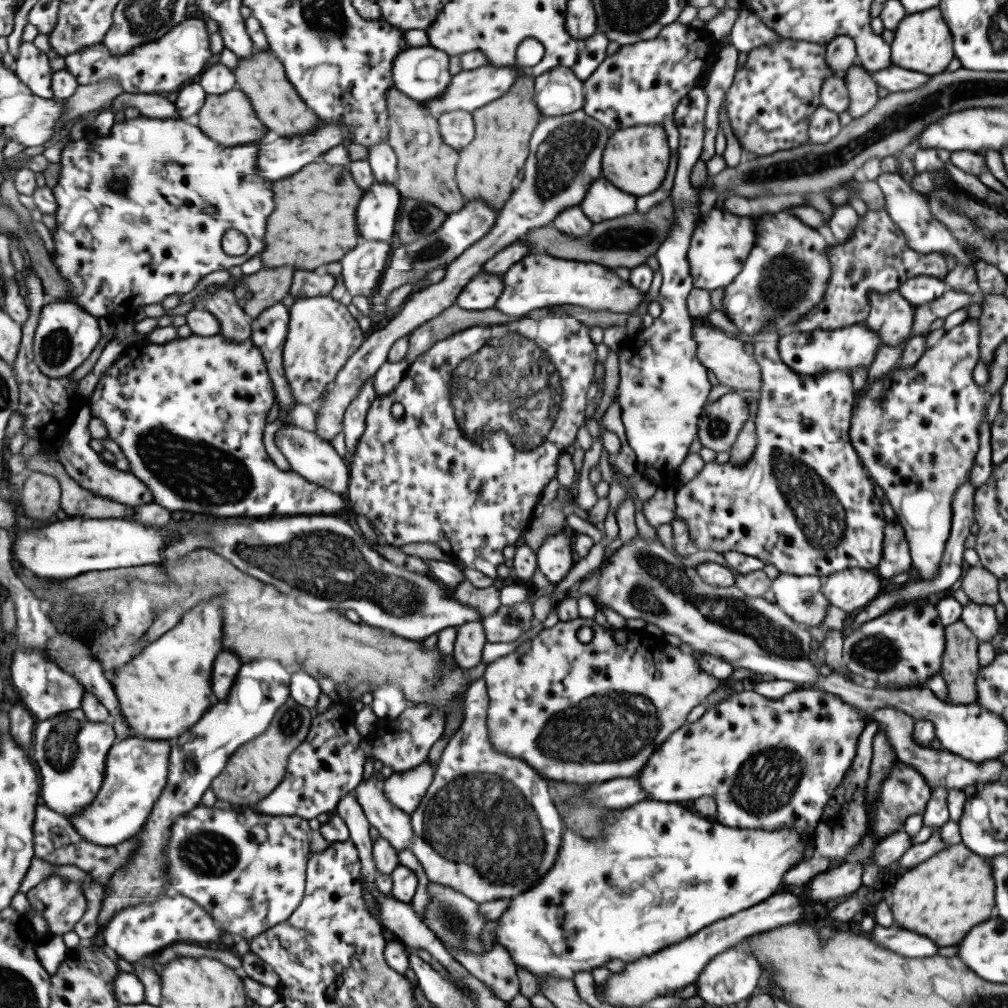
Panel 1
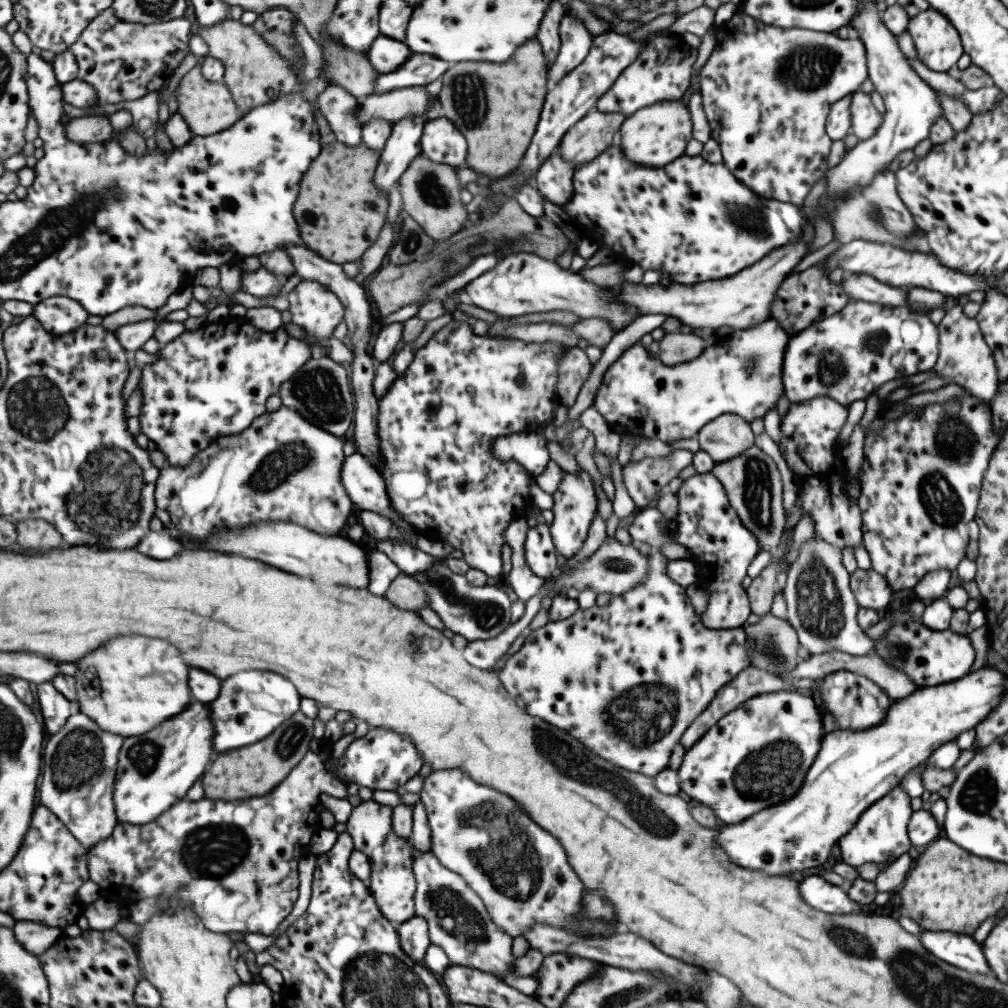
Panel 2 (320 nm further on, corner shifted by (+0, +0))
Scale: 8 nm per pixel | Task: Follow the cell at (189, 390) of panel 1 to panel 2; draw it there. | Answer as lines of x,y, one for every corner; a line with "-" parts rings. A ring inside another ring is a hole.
244,320
237,326
213,324
203,328
199,336
187,331
174,342
162,346
155,362
142,366
137,385
142,395
138,416
141,432
149,438
152,447
165,454
169,464
187,466
219,437
241,434
266,414
267,400
278,394
281,384
315,356
309,346
305,340
293,338
284,324
277,330
266,331

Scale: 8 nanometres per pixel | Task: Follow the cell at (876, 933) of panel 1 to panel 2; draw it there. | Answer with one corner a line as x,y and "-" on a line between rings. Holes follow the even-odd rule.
947,931
922,932
921,944
934,957
967,972
992,975
982,946
971,935

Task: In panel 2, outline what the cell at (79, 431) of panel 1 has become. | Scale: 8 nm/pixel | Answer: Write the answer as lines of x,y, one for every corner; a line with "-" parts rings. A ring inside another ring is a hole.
282,405
275,412
267,412
257,418
256,421
253,422
253,425
251,425
249,429
244,430
243,433
228,437
219,437
216,442
212,442
207,449
202,450
201,454
187,466
169,464
166,469
161,469
160,480
157,481
156,486
156,516
162,523
165,522
164,528
174,528
176,534
179,534
181,537
183,536
183,538
190,538
190,540
206,540
206,538
210,538
210,534
212,534
214,530
246,528
246,526
250,526
250,524
254,524
254,522
268,522
268,520
295,522
309,530
314,530
319,534
327,534
329,536
344,535
354,506
353,499
350,497
349,491
345,488
344,480
342,479
342,470
344,470
346,459
345,452
343,452
342,437
338,437
329,431
311,424
311,422
307,421
299,412

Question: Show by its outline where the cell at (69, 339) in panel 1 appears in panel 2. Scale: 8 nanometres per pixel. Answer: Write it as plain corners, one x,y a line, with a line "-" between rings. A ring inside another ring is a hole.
57,296
35,305
34,316
57,336
72,333
89,320
89,312
73,298

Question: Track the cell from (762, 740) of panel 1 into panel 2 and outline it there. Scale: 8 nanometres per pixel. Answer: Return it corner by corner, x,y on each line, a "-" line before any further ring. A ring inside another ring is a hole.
795,688
790,690
780,690
772,693
763,693
753,695
753,698
745,699
740,705
737,705
733,710
724,714
721,718
717,719
717,722
710,726
705,734
697,739
697,742
693,744
692,748
685,750
683,757
681,757
681,763
677,767
677,780
679,780
679,790
681,795
689,801
690,804
701,804
708,806
716,818
719,818
721,822
725,824
737,824
741,820
746,820
752,817
752,814
758,813
759,810
769,808
776,805
779,801
785,801
792,798
798,793
801,784
809,770
809,766
813,763
813,759
817,755
817,751
820,747
821,737
823,733
822,713
817,705
815,697
805,697
800,695
800,692

